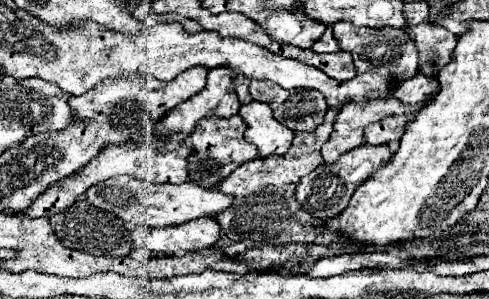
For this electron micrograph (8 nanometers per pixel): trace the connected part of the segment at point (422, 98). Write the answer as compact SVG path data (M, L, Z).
M416 74L410 80L404 80L396 90L394 96L404 102L404 104L428 104L430 98L434 98L432 94L440 88L436 76L424 76L424 74Z

